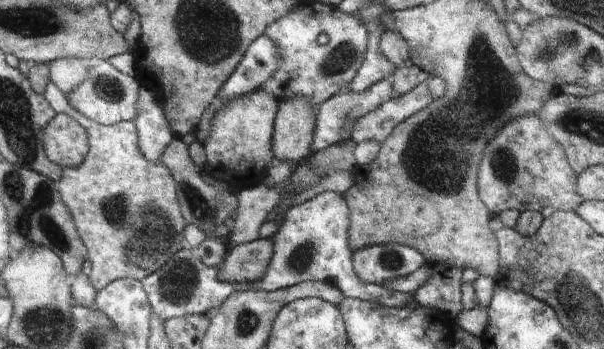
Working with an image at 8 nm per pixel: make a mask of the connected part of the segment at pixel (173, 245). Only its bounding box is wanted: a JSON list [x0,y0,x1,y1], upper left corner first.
[45,80,186,291]

